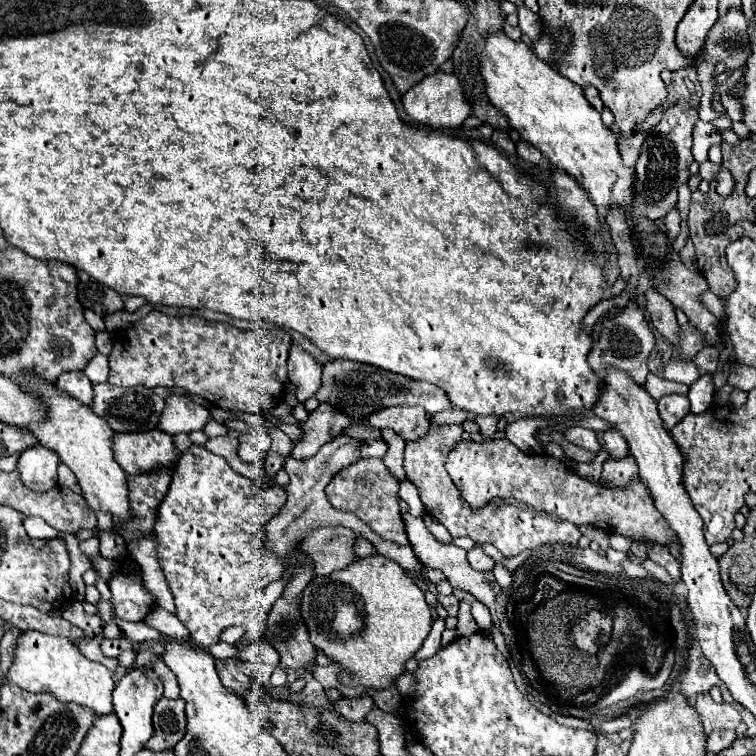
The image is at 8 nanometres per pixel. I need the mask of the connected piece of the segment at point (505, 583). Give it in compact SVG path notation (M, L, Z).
M496 565L496 567L492 569L492 573L494 573L494 577L496 577L496 581L498 581L498 585L500 585L502 589L510 587L510 583L512 583L512 573L510 573L510 571L506 571L502 565Z

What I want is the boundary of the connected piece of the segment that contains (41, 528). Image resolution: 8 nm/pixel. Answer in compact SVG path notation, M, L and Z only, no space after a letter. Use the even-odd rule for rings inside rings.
M26 517L24 519L24 529L34 539L50 539L50 537L58 535L42 517Z

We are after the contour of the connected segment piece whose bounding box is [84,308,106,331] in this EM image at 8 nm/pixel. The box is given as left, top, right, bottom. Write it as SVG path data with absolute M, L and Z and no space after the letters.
M84 308L84 317L89 325L94 329L94 331L105 331L105 325L103 322L103 318L92 310Z

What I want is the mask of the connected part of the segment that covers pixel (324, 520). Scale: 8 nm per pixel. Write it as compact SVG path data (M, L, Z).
M338 435L334 441L328 441L326 445L322 445L320 451L314 457L310 457L310 459L302 459L300 461L300 459L294 459L294 457L286 457L284 469L286 469L286 473L290 477L288 501L286 501L284 509L266 525L266 533L262 535L262 547L284 563L292 555L292 549L296 549L296 541L300 541L300 533L308 533L308 529L316 529L316 527L322 527L322 525L334 525L334 527L342 525L342 527L352 529L354 533L364 535L376 547L378 553L384 553L386 557L392 557L406 571L422 571L422 563L418 561L418 557L414 555L410 545L402 545L400 547L400 545L392 545L392 543L380 539L376 533L370 533L368 525L364 525L354 513L334 509L330 505L330 501L326 499L324 489L326 489L328 481L332 479L332 475L338 473L340 469L348 467L358 457L360 457L358 441L352 441L352 439L342 437L342 435Z

